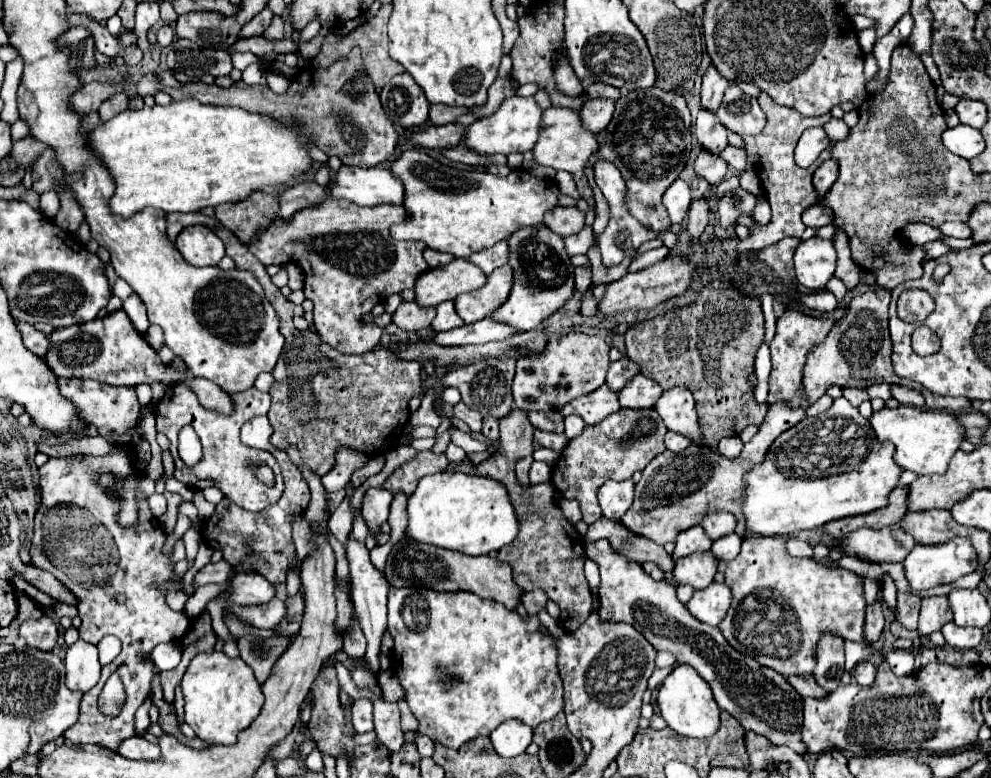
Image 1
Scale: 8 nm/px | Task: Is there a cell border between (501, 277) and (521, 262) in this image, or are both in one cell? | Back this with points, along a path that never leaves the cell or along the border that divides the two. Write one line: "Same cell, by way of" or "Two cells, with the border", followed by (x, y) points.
Two cells, with the border (490, 317), (490, 314), (497, 310), (510, 295), (513, 270), (508, 263)

